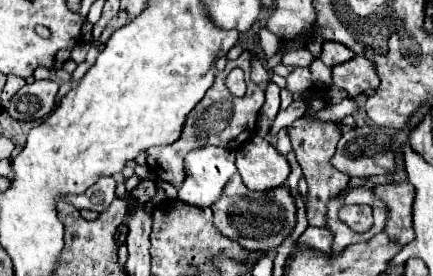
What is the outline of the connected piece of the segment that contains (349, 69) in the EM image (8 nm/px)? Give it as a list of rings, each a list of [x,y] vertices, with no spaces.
[[[354,56],[352,60],[348,60],[340,66],[334,66],[332,80],[334,80],[334,86],[344,88],[350,94],[350,98],[356,98],[358,94],[362,94],[370,88],[374,90],[380,84],[374,62],[364,56]]]

